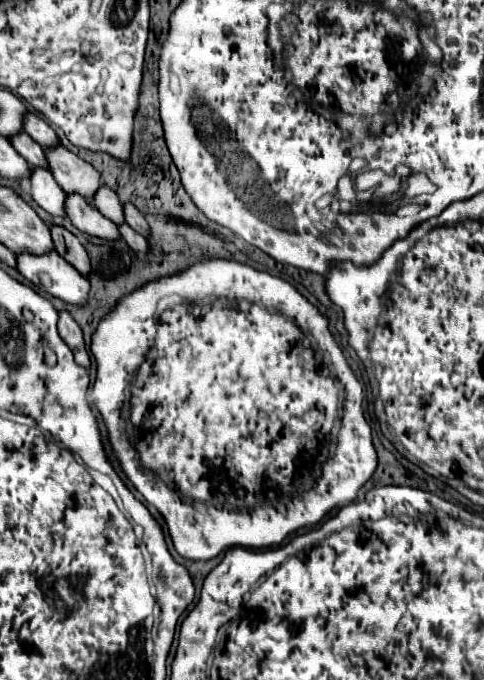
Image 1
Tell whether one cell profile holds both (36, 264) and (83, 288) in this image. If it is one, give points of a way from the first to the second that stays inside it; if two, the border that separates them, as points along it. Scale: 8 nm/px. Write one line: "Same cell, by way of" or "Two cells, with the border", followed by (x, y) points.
Same cell, by way of (83, 286)

